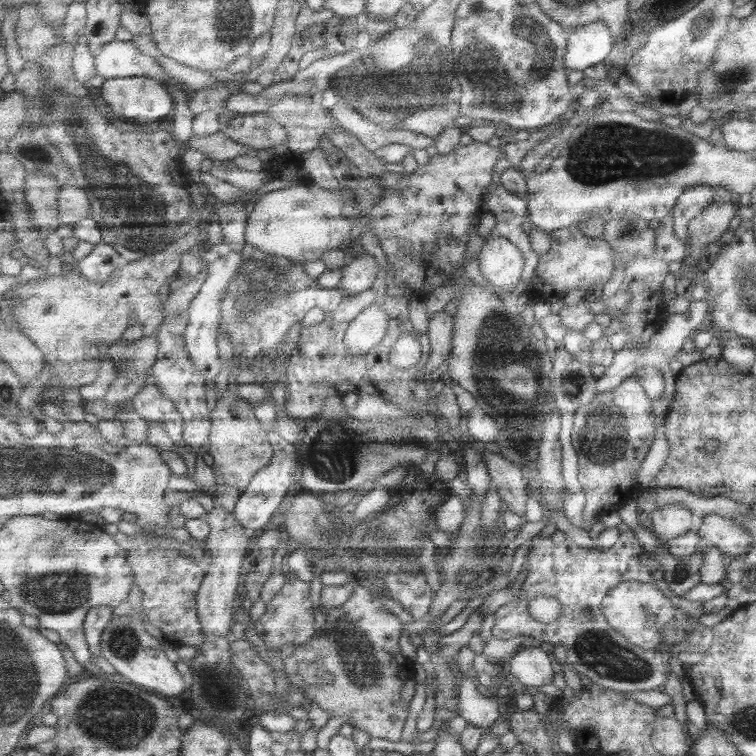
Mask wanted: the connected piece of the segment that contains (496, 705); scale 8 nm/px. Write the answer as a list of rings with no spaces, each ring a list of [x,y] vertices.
[[[461,676],[461,692],[459,692],[459,716],[473,726],[479,728],[491,728],[495,724],[495,720],[503,714],[503,706],[501,702],[497,702],[497,698],[487,698],[479,692],[477,684],[467,678]]]

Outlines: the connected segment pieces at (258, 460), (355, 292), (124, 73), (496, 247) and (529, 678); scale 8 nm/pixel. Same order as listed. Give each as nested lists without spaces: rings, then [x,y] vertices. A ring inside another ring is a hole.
[[[229,388],[225,392],[227,396],[217,396],[217,406],[211,412],[213,418],[213,428],[211,428],[211,438],[209,438],[209,456],[215,460],[213,468],[221,474],[221,488],[233,486],[239,492],[245,492],[255,476],[265,470],[271,460],[273,460],[273,442],[269,442],[267,432],[261,426],[261,420],[257,420],[255,408],[249,406],[247,400],[237,396],[237,390]]]
[[[363,252],[357,256],[355,262],[351,262],[341,270],[343,278],[339,282],[339,290],[343,290],[345,296],[359,296],[375,286],[381,268],[369,252]]]
[[[115,40],[115,42],[107,44],[103,48],[103,52],[95,58],[95,68],[97,68],[97,76],[103,78],[103,80],[115,80],[115,78],[151,78],[151,80],[157,80],[157,82],[165,84],[167,90],[171,92],[171,96],[175,96],[175,108],[173,108],[173,116],[171,116],[171,124],[169,124],[171,126],[171,134],[177,138],[177,142],[181,144],[181,148],[185,148],[191,142],[191,138],[195,136],[193,134],[195,116],[191,112],[191,92],[185,90],[183,86],[179,86],[177,82],[171,82],[171,78],[165,74],[165,70],[161,68],[161,64],[155,58],[141,54],[133,42]]]
[[[493,232],[485,238],[483,250],[477,256],[481,274],[487,284],[491,288],[503,288],[515,296],[517,284],[519,280],[523,280],[527,266],[527,256],[523,254],[523,250],[509,238],[503,238]]]
[[[535,646],[533,648],[521,648],[515,654],[515,658],[509,662],[507,672],[509,672],[509,678],[513,682],[519,682],[523,686],[543,686],[545,688],[545,684],[553,684],[553,676],[557,674],[557,662],[551,660],[551,656],[541,648],[535,648]]]

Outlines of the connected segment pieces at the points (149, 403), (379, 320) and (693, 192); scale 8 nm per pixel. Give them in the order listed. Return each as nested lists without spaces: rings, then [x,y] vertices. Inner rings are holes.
[[[149,374],[147,386],[133,398],[133,404],[147,422],[159,422],[163,430],[169,434],[169,438],[175,440],[175,444],[183,444],[185,418],[177,408],[175,400],[171,400],[163,392],[163,388],[159,386],[153,374]]]
[[[373,304],[363,310],[349,326],[345,342],[351,354],[363,356],[373,348],[379,348],[389,332],[389,312],[383,304]]]
[[[695,186],[695,188],[689,188],[685,190],[673,210],[671,210],[671,216],[673,216],[673,232],[677,238],[683,238],[685,232],[687,232],[687,222],[695,216],[699,216],[701,210],[707,208],[707,204],[713,204],[715,202],[715,188],[709,188],[709,186]]]

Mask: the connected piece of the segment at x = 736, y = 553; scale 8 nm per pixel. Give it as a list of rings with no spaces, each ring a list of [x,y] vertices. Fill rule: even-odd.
[[[717,514],[703,516],[697,534],[701,542],[705,542],[711,548],[717,548],[721,554],[729,558],[729,562],[745,558],[745,554],[753,546],[753,540],[741,528],[741,524],[733,524],[731,520],[725,520]]]

